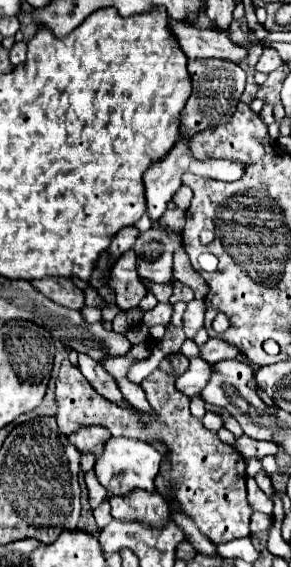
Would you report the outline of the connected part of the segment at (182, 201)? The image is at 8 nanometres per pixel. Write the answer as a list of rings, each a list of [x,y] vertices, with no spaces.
[[[182,185],[172,197],[172,200],[174,201],[177,207],[186,211],[190,206],[192,198],[193,191],[188,186]]]

